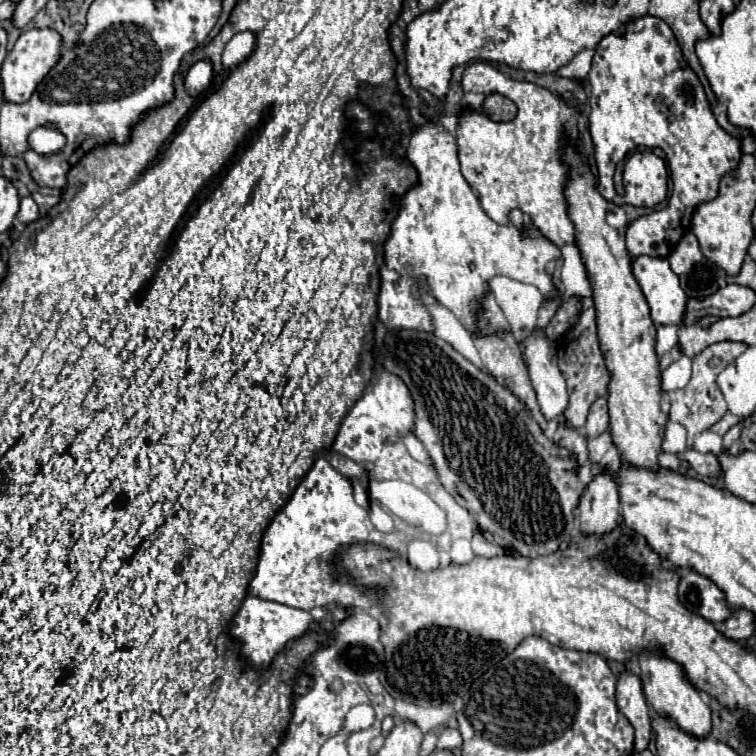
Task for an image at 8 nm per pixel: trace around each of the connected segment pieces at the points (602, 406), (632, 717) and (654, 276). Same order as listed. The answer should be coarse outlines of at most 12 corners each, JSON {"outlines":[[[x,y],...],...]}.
{"outlines":[[[599,397],[587,415],[587,437],[609,429],[607,397]],[[629,669],[617,679],[617,707],[635,729],[635,751],[651,739],[641,679]],[[665,257],[633,259],[651,317],[679,325],[687,295]]]}

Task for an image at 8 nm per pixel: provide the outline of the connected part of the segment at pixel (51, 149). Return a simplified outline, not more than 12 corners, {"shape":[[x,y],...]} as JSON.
{"shape":[[53,125],[29,135],[29,147],[43,157],[65,149],[65,135]]}

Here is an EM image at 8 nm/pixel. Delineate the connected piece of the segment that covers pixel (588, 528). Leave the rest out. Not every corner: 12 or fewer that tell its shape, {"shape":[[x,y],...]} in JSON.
{"shape":[[595,475],[579,503],[581,533],[609,535],[619,523],[617,485]]}

